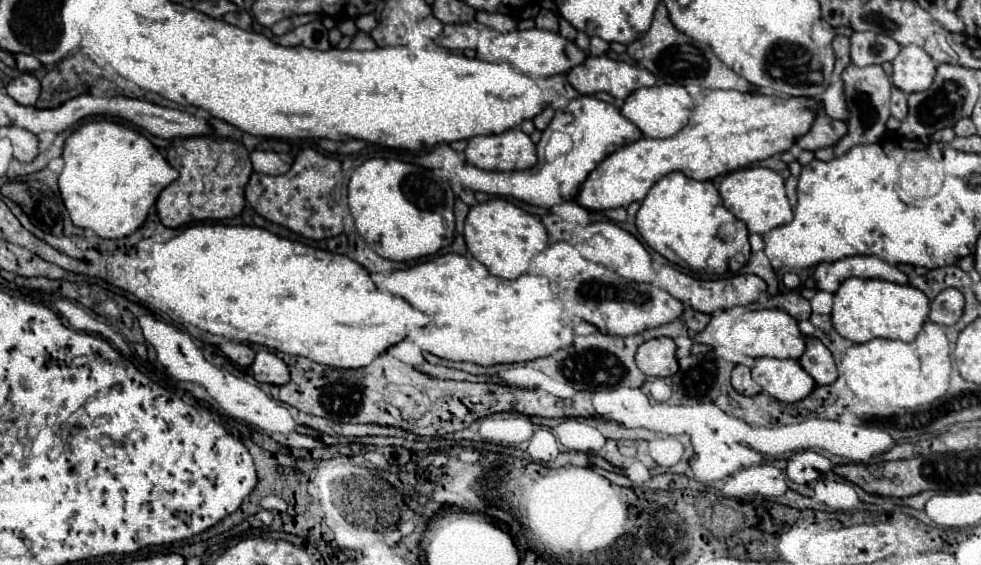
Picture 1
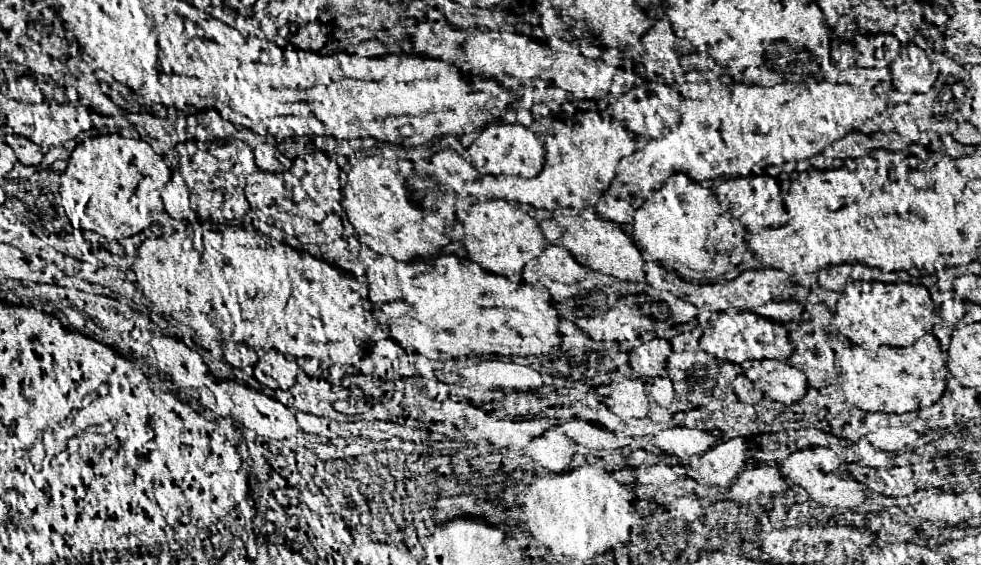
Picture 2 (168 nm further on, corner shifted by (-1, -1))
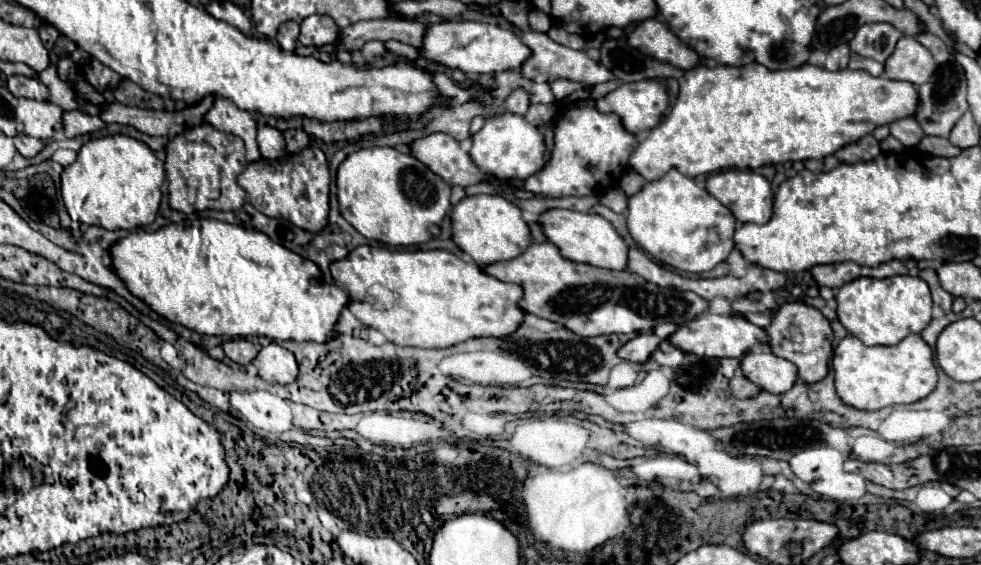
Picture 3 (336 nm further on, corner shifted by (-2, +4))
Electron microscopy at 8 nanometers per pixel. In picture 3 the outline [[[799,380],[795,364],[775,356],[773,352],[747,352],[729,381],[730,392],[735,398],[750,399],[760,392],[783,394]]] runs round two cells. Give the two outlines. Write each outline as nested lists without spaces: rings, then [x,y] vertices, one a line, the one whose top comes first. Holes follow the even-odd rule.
[[[757,349],[747,352],[739,360],[738,369],[762,391],[771,394],[783,394],[799,380],[795,364],[773,352],[759,352]]]
[[[737,369],[733,378],[729,381],[729,386],[731,394],[733,394],[735,398],[740,399],[754,398],[762,392],[761,388],[756,384],[753,384],[751,380],[748,380],[748,378],[746,378],[739,369]]]

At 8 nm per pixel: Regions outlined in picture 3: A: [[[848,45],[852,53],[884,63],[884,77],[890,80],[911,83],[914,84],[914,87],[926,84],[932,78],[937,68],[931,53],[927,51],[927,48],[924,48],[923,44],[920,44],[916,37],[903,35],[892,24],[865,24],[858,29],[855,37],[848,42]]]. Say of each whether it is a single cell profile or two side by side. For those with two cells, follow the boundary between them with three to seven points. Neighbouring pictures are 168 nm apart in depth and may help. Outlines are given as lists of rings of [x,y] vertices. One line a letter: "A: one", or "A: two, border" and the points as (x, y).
A: two, border (904, 35), (897, 41), (894, 50), (884, 62)

